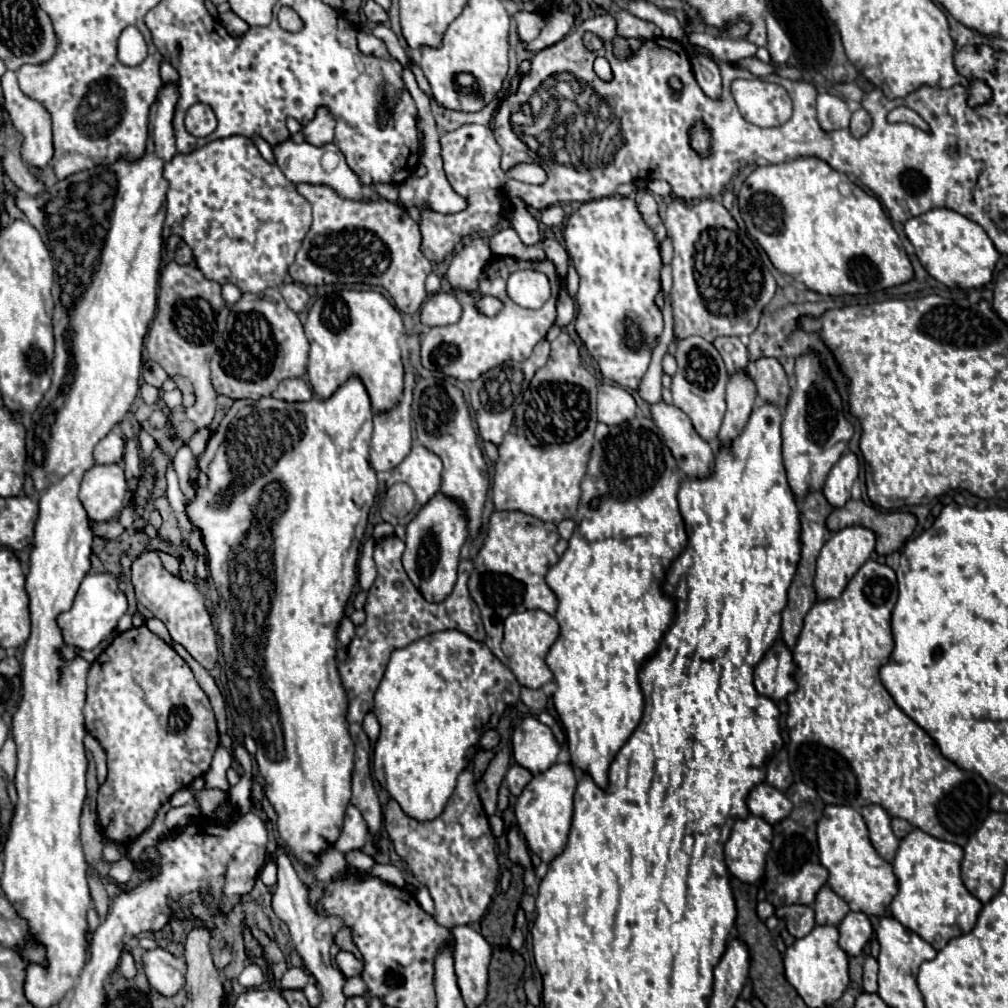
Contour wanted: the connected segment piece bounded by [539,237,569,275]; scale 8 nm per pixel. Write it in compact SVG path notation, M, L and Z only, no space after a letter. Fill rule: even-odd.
M549 237L541 239L539 245L541 245L541 249L545 251L547 259L551 259L551 261L555 263L557 273L559 273L559 275L565 275L565 271L567 271L567 267L569 267L569 255L567 255L565 247L563 247L557 239L549 239Z

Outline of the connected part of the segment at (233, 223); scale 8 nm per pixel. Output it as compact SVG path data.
M233 135L215 139L189 155L177 153L165 163L165 179L169 181L169 191L163 237L179 235L193 249L197 267L207 279L217 281L219 285L233 283L243 293L261 293L283 283L287 269L295 261L311 227L311 205L295 191L295 185L277 165L269 165L261 157L251 139Z

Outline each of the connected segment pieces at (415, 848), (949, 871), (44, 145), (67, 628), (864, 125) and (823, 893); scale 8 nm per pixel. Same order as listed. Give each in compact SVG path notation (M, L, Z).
M463 771L459 775L457 787L455 787L445 811L433 821L411 819L395 799L389 799L383 817L385 817L385 829L395 845L397 855L407 863L413 877L429 889L431 897L435 901L433 919L449 931L453 931L453 927L457 927L457 925L469 925L469 923L481 921L481 917L485 915L485 911L491 903L491 897L497 889L497 883L499 883L499 863L497 863L497 855L495 855L495 837L491 833L487 813L477 795L473 773Z
M913 829L905 839L901 839L893 859L897 895L889 907L891 915L901 925L921 935L937 951L943 949L949 939L969 933L975 927L977 915L983 907L961 881L961 859L963 849L959 845L935 839L921 829Z
M5 71L1 77L3 93L5 93L5 109L13 121L13 127L23 135L21 143L21 157L27 165L33 165L37 169L45 169L53 159L53 141L51 141L51 117L49 113L33 99L25 97L17 85L17 77L13 71Z
M87 573L75 595L73 607L67 613L61 613L57 621L59 621L59 627L63 629L65 643L69 643L75 649L91 651L115 631L117 621L125 613L127 613L127 597L119 589L117 579L111 573Z
M861 107L861 109L857 109L855 113L853 113L853 117L851 117L851 125L849 125L849 129L851 129L851 133L853 133L853 137L863 137L869 129L871 129L871 125L873 125L873 121L871 121L871 115Z
M823 885L813 903L813 911L817 925L839 925L841 919L849 913L849 905L845 899L835 895L829 885Z

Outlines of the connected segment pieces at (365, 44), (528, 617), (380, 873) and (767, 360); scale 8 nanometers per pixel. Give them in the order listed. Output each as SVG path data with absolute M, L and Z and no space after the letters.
M361 29L359 35L357 35L357 41L359 41L359 49L363 53L367 53L367 55L379 55L379 57L389 57L389 51L385 47L385 41L373 37L371 31Z
M523 611L523 613L509 615L503 621L503 625L501 649L507 655L507 665L513 671L513 675L517 677L517 681L529 689L539 689L541 685L553 681L553 673L545 665L543 655L547 655L547 651L551 649L551 645L555 643L557 635L559 635L557 621L545 611Z
M375 865L371 869L371 875L379 877L379 879L383 879L383 881L395 885L395 887L403 887L405 885L401 871L397 867L393 867L393 865Z
M759 357L755 361L755 375L753 375L757 395L763 401L775 403L781 409L789 399L789 379L783 365L775 357Z

